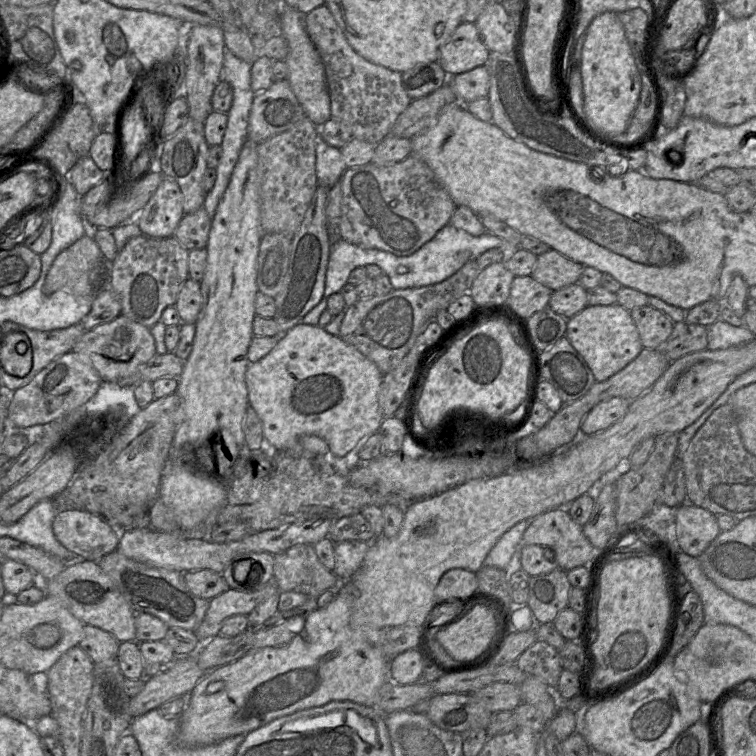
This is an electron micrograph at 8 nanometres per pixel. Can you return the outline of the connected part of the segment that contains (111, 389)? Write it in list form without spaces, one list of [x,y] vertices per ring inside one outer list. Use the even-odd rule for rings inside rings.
[[[116,382],[101,383],[97,393],[84,406],[86,410],[96,415],[111,408],[129,408],[138,411],[138,404],[134,396],[134,387],[122,387]]]

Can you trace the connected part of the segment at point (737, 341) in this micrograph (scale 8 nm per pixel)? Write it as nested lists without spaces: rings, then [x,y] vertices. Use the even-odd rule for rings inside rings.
[[[716,320],[707,327],[708,350],[722,350],[748,343],[755,335],[744,325],[733,326],[725,321]]]

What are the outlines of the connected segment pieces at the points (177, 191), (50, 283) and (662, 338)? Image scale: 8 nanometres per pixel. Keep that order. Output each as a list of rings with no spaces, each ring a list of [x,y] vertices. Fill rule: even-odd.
[[[164,177],[134,222],[146,236],[169,238],[174,236],[183,216],[182,191],[173,178]]]
[[[84,235],[56,257],[47,273],[43,292],[51,295],[55,291],[62,290],[73,295],[95,298],[97,291],[109,287],[110,272],[111,263],[103,257],[94,238]]]
[[[649,304],[629,311],[643,348],[661,349],[672,333],[674,322],[664,312]]]

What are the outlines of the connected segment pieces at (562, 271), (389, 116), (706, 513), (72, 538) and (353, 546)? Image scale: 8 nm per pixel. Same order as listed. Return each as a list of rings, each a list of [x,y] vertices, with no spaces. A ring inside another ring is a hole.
[[[550,249],[541,255],[537,255],[531,276],[552,291],[556,291],[578,283],[583,267],[590,266],[583,266],[558,251]]]
[[[319,6],[304,15],[306,31],[318,51],[325,67],[326,80],[330,95],[331,117],[348,128],[351,140],[341,148],[341,154],[347,168],[365,165],[371,162],[375,145],[389,133],[399,115],[411,103],[411,99],[402,85],[402,73],[373,64],[361,57],[347,42],[342,30],[327,6]]]
[[[686,502],[676,509],[677,551],[699,557],[720,534],[717,516],[709,510]]]
[[[60,509],[52,529],[56,539],[79,559],[97,563],[116,551],[120,540],[117,528],[80,509]]]
[[[347,540],[336,543],[334,573],[340,580],[350,579],[361,567],[371,542]]]

